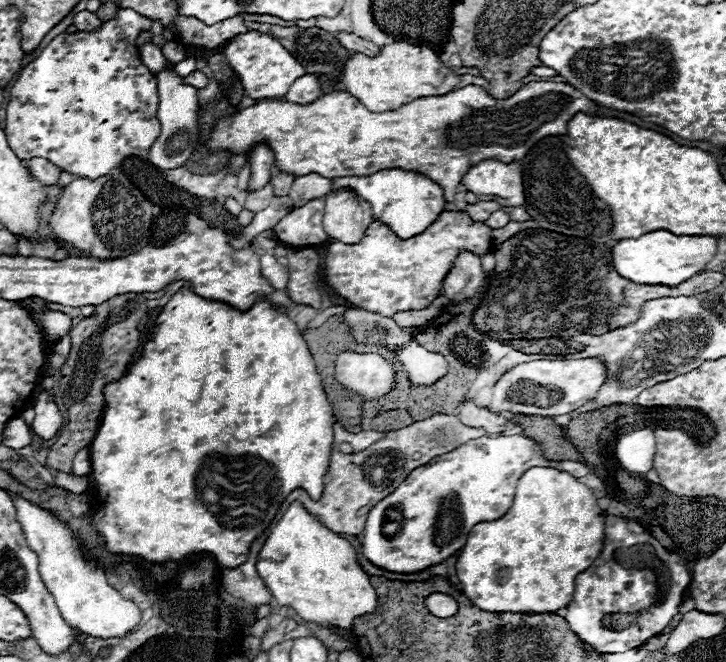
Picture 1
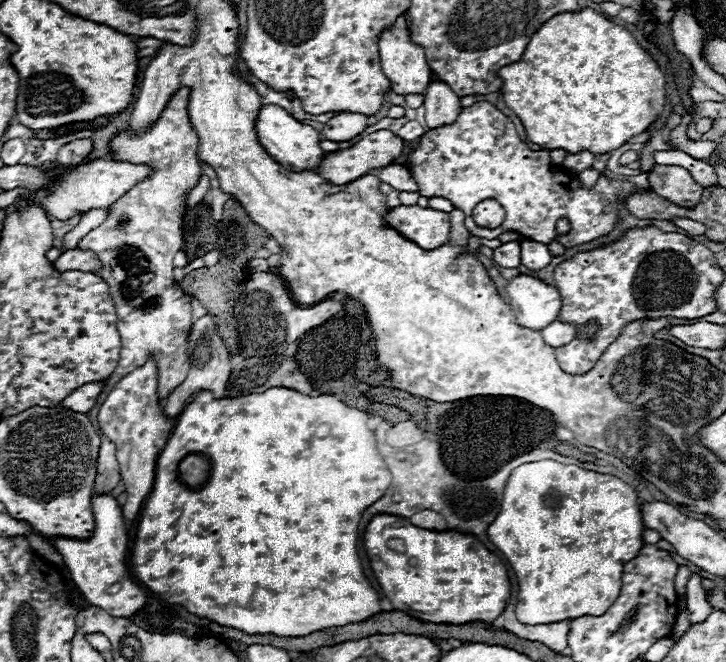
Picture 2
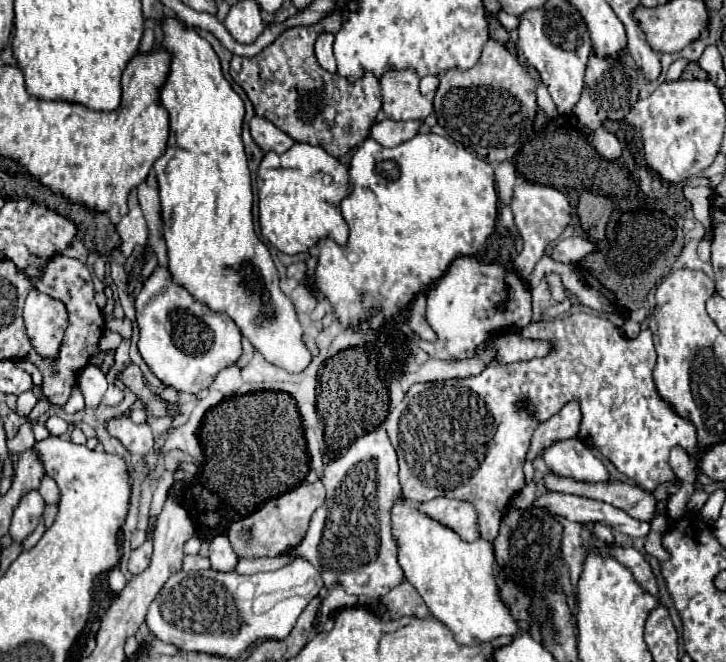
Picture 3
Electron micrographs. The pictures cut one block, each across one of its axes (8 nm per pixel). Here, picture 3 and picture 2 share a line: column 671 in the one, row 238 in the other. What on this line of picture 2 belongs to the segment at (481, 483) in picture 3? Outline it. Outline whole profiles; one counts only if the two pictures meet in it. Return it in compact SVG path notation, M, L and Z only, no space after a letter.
M394 206L384 214L390 228L420 248L440 248L448 244L450 220L448 212L420 206Z

